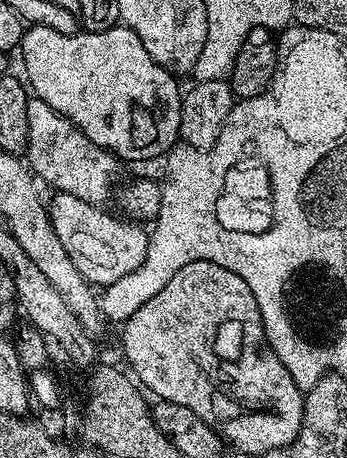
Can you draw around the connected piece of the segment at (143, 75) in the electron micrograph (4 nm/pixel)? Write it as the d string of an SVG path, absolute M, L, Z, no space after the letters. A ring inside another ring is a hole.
M32 24L25 29L24 36L20 39L20 45L18 47L19 54L21 60L24 61L24 70L28 73L26 82L30 87L31 93L35 97L41 98L46 104L50 104L50 108L54 108L54 112L66 116L66 120L70 120L83 134L90 136L90 140L94 140L94 144L98 144L101 150L110 151L125 163L144 162L147 158L158 157L159 154L160 157L167 155L168 151L177 145L178 139L180 138L180 99L182 97L182 86L180 90L179 84L176 83L179 81L174 77L172 71L159 66L150 56L150 52L146 52L146 48L142 45L142 40L138 40L138 36L130 27L117 24L108 27L107 30L63 34L54 28L46 28L45 26Z

